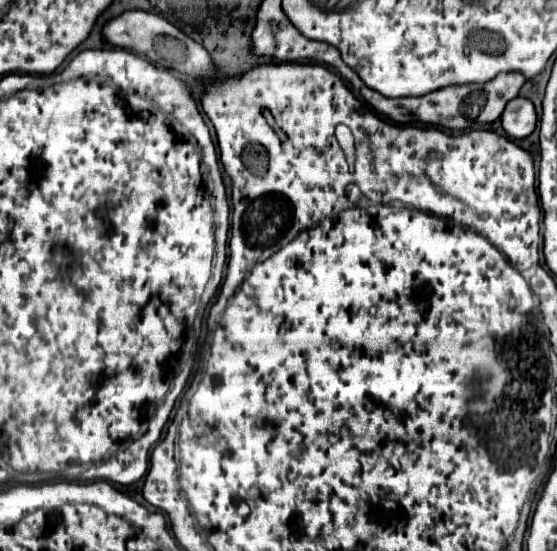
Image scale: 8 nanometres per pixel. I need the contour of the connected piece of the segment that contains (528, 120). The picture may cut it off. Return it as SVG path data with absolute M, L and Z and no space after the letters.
M522 97L512 99L506 105L500 121L502 121L502 129L506 131L510 139L528 137L536 127L536 111L534 111L532 101L522 99Z

